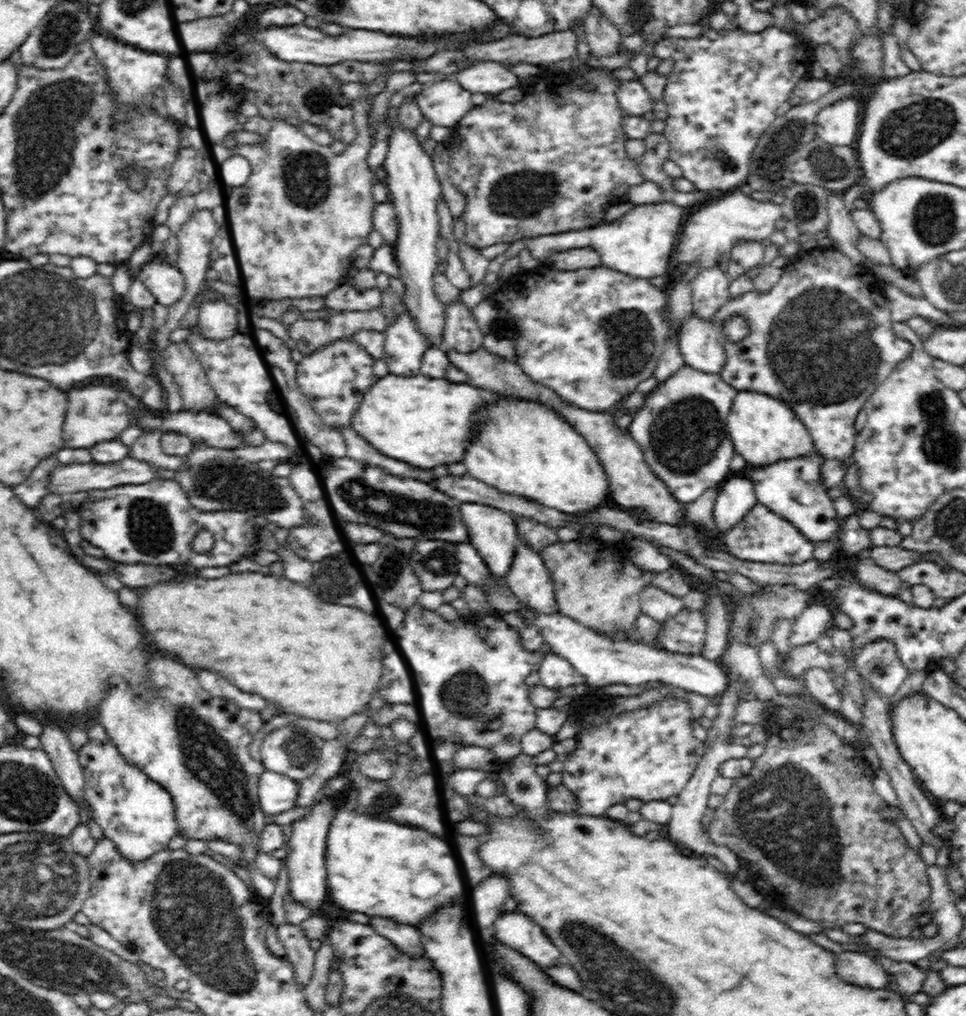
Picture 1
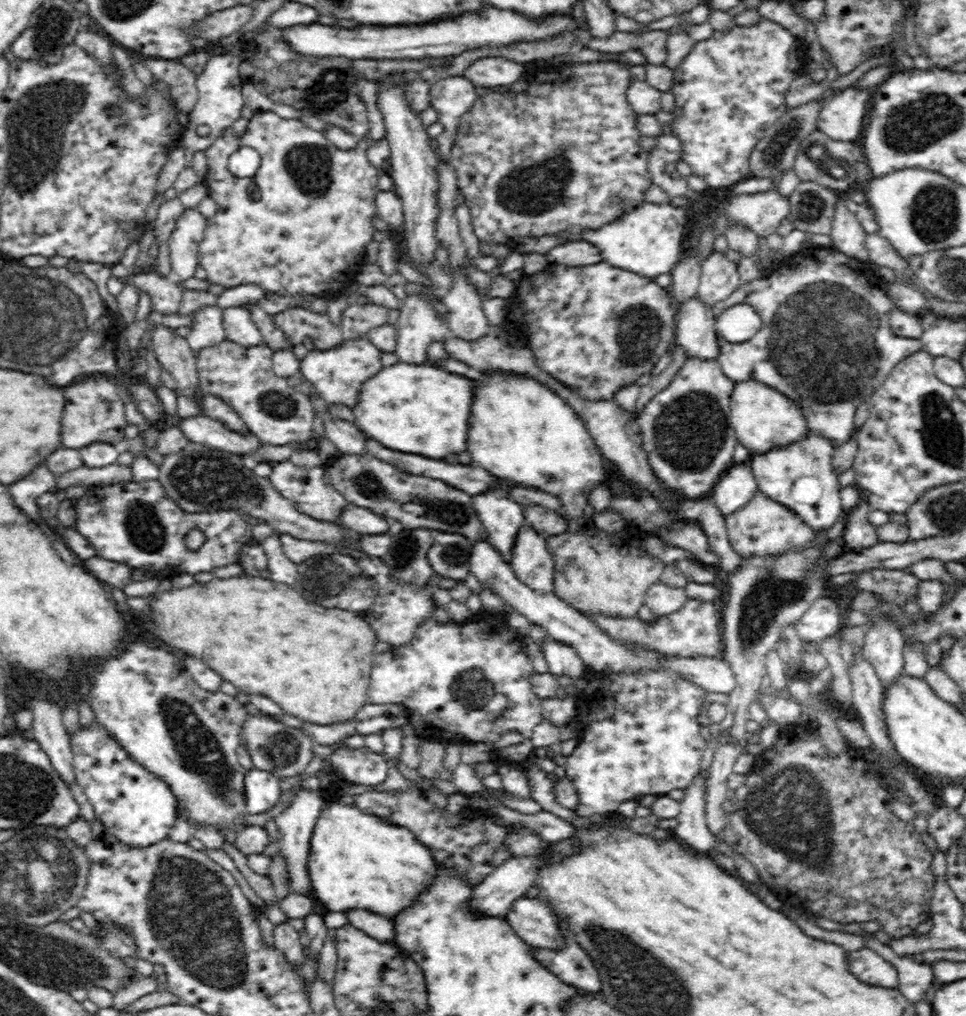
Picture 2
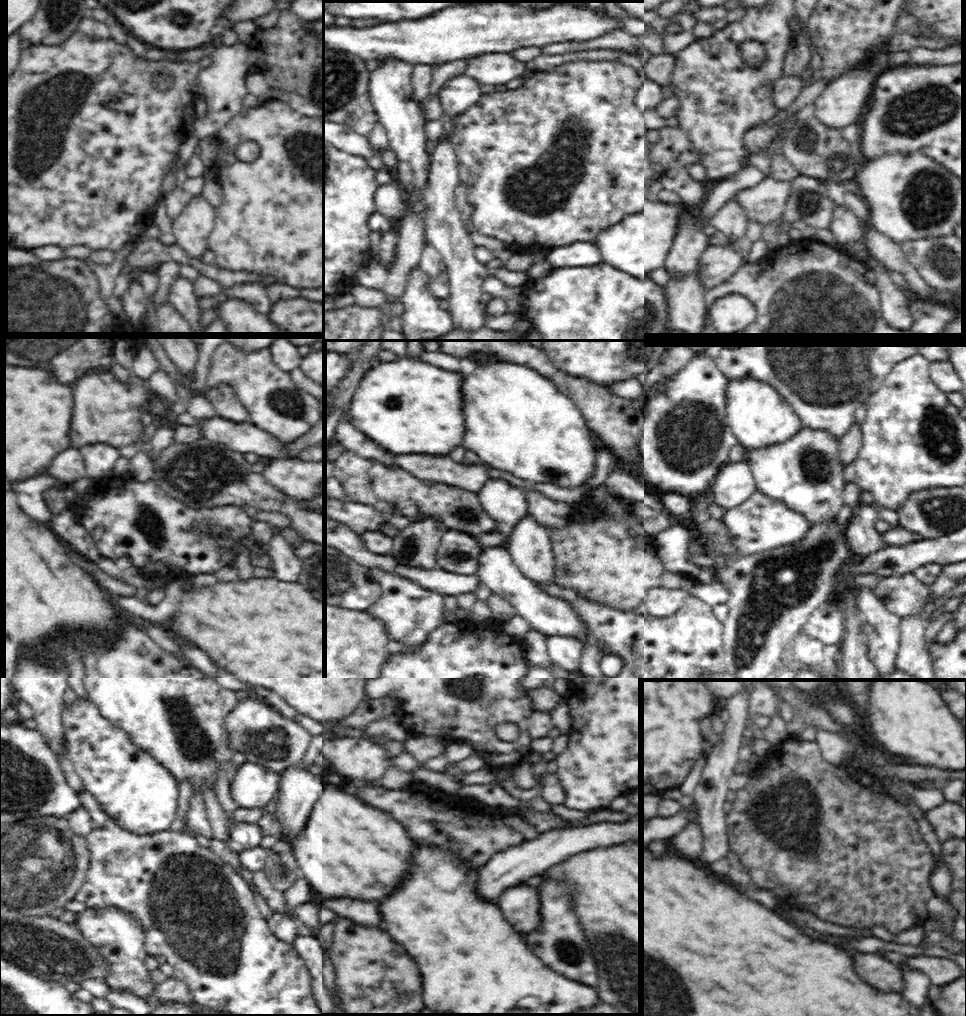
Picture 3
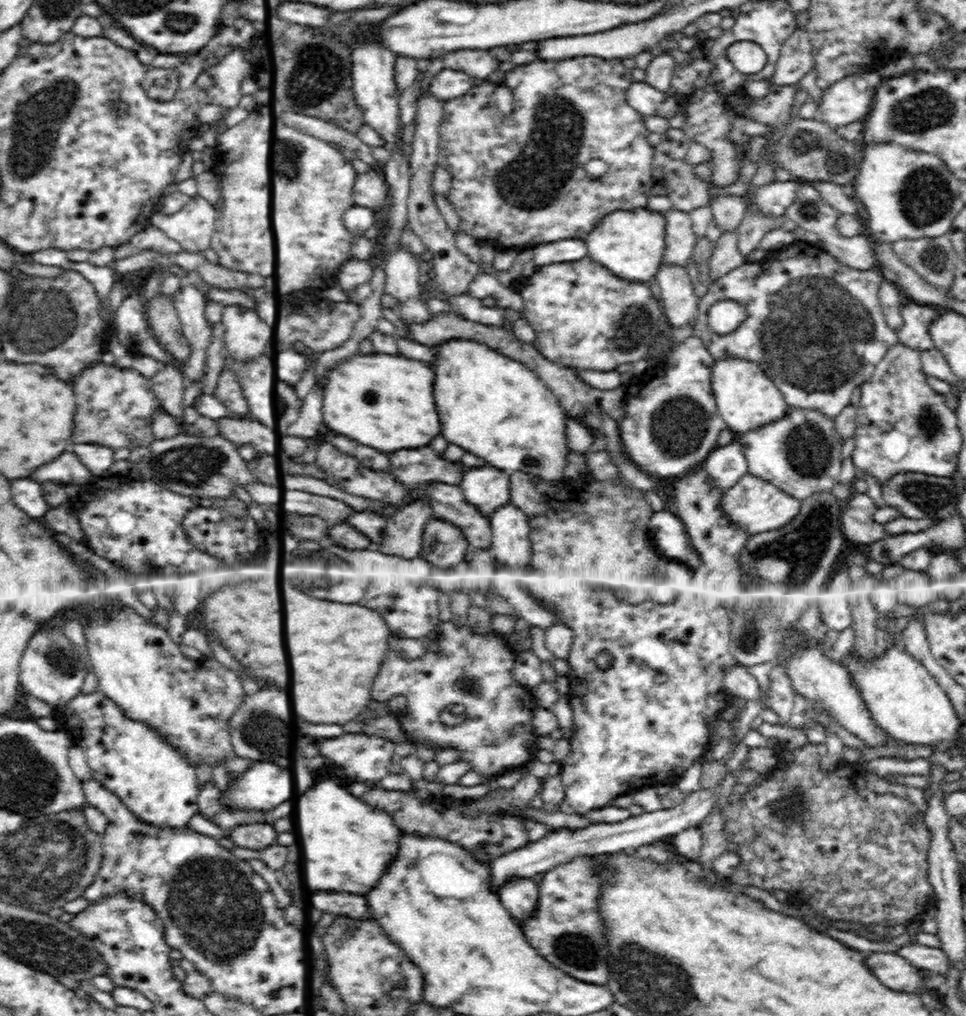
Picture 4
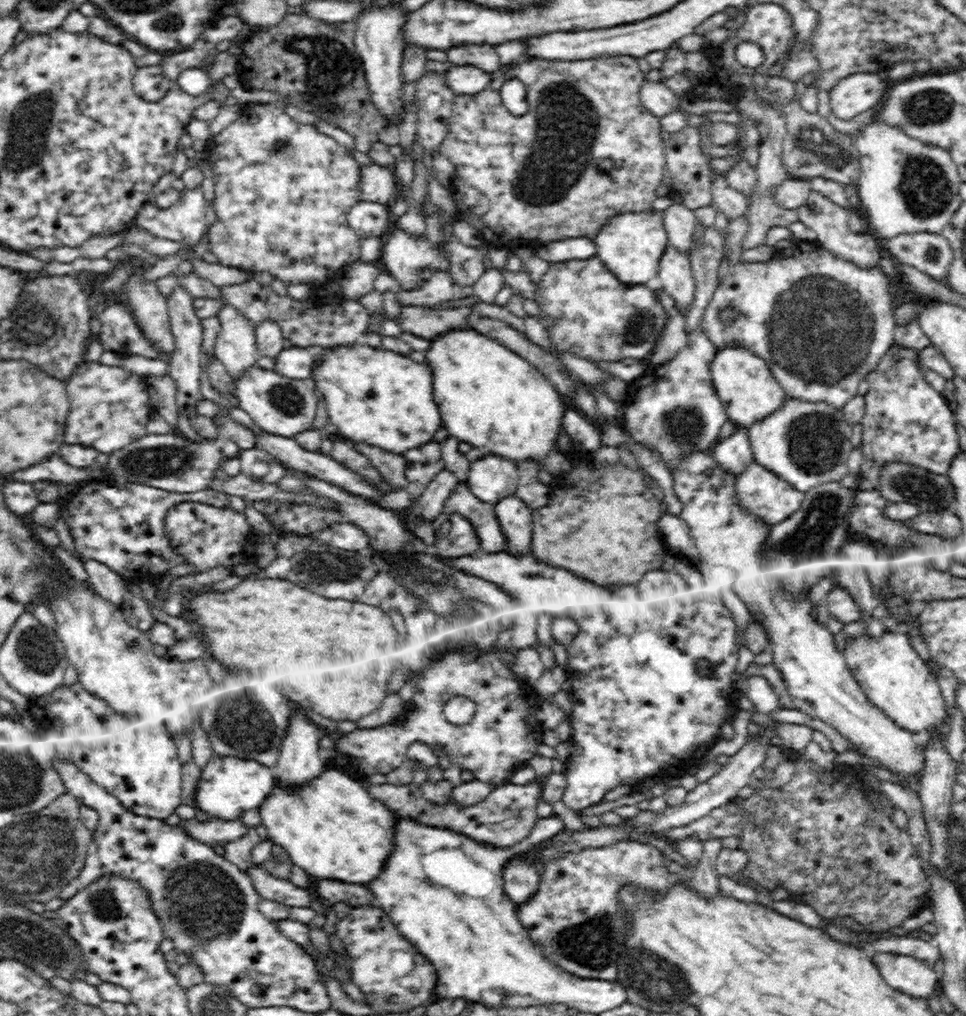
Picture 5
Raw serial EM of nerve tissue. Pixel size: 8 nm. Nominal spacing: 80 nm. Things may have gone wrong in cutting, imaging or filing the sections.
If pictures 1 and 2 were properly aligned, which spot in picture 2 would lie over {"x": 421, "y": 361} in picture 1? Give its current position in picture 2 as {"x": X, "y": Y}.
{"x": 430, "y": 358}

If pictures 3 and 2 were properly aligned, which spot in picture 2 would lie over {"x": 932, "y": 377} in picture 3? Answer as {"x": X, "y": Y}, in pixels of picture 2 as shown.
{"x": 933, "y": 369}

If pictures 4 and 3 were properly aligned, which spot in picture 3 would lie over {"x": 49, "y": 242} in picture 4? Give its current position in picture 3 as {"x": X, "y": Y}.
{"x": 54, "y": 235}

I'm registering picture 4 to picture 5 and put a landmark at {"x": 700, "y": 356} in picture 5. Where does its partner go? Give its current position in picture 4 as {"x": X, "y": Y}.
{"x": 695, "y": 355}

